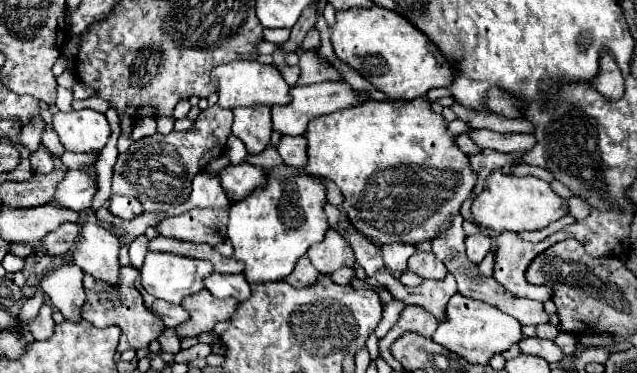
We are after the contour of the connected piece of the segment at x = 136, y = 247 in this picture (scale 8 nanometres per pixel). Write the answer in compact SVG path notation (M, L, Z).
M140 236L138 240L134 240L130 244L130 262L134 268L140 268L142 262L144 262L144 256L146 256L146 244L148 244L148 238L146 236Z

